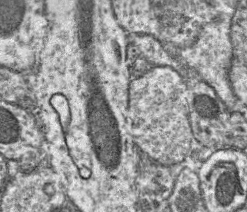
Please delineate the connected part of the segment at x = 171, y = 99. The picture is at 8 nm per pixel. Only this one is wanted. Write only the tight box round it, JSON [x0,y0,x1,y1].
[127,66,194,166]

